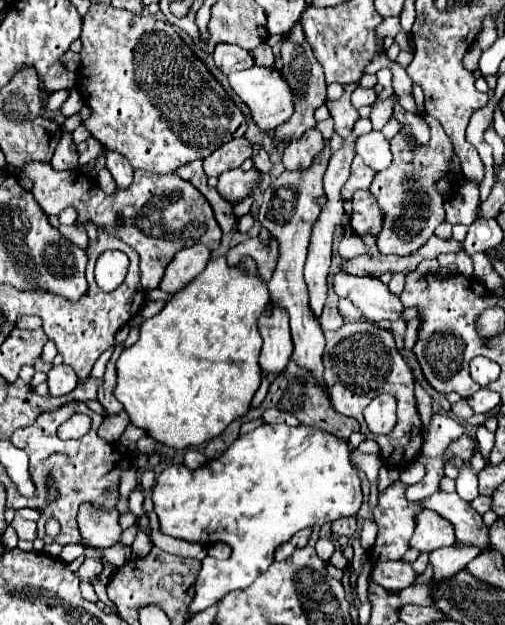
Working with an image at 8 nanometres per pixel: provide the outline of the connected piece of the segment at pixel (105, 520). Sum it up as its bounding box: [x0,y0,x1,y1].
[78,504,122,548]

